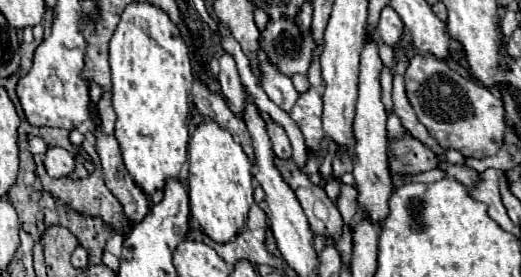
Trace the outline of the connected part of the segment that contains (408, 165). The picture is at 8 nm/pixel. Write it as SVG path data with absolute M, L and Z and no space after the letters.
M407 134L407 138L389 138L389 170L393 176L405 178L411 174L433 170L435 166L435 154L411 134Z

